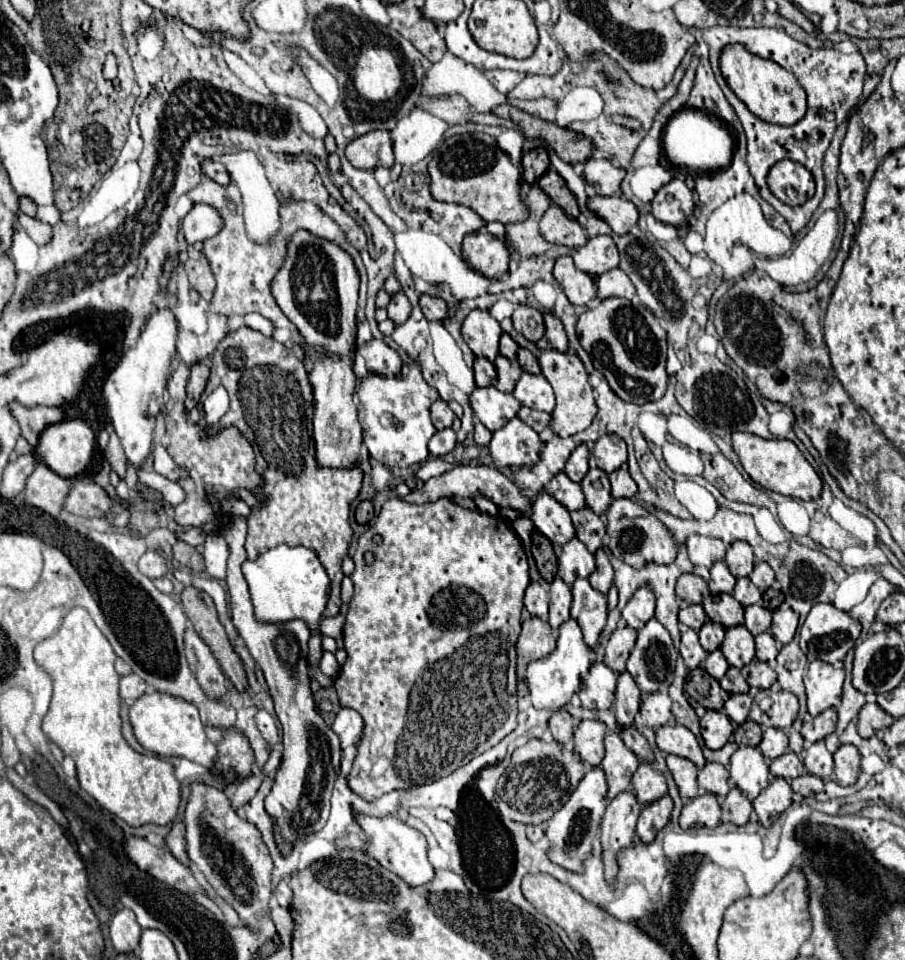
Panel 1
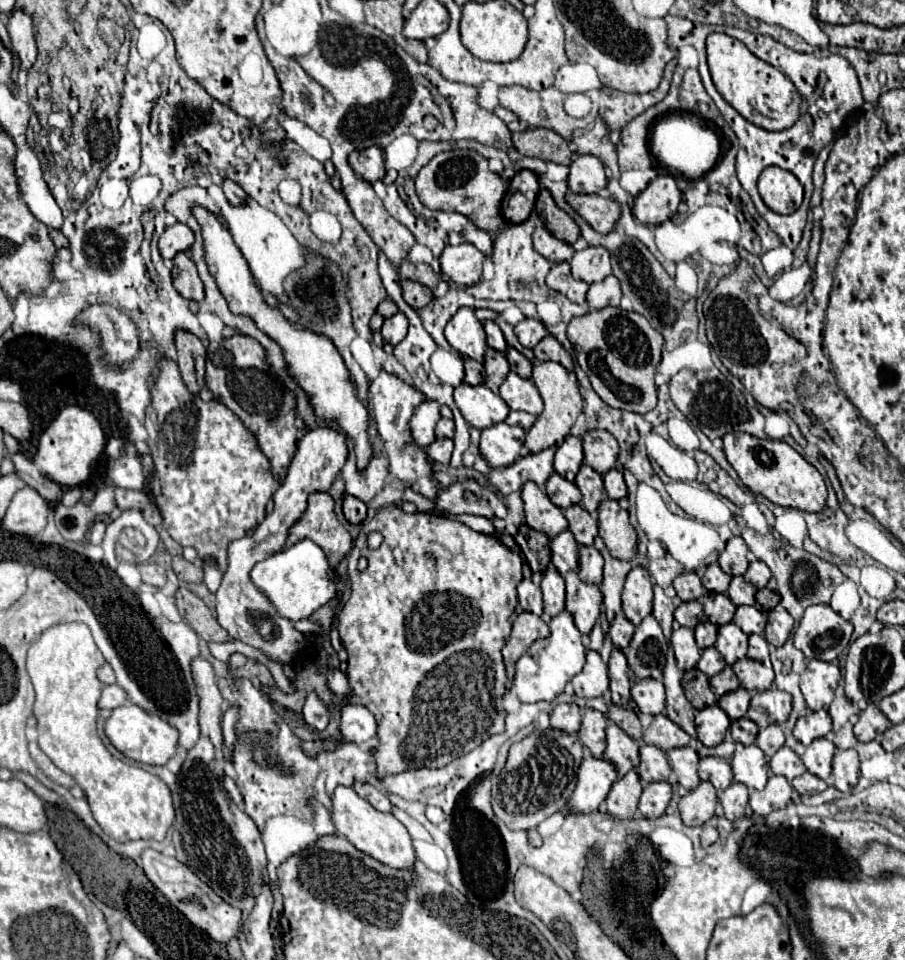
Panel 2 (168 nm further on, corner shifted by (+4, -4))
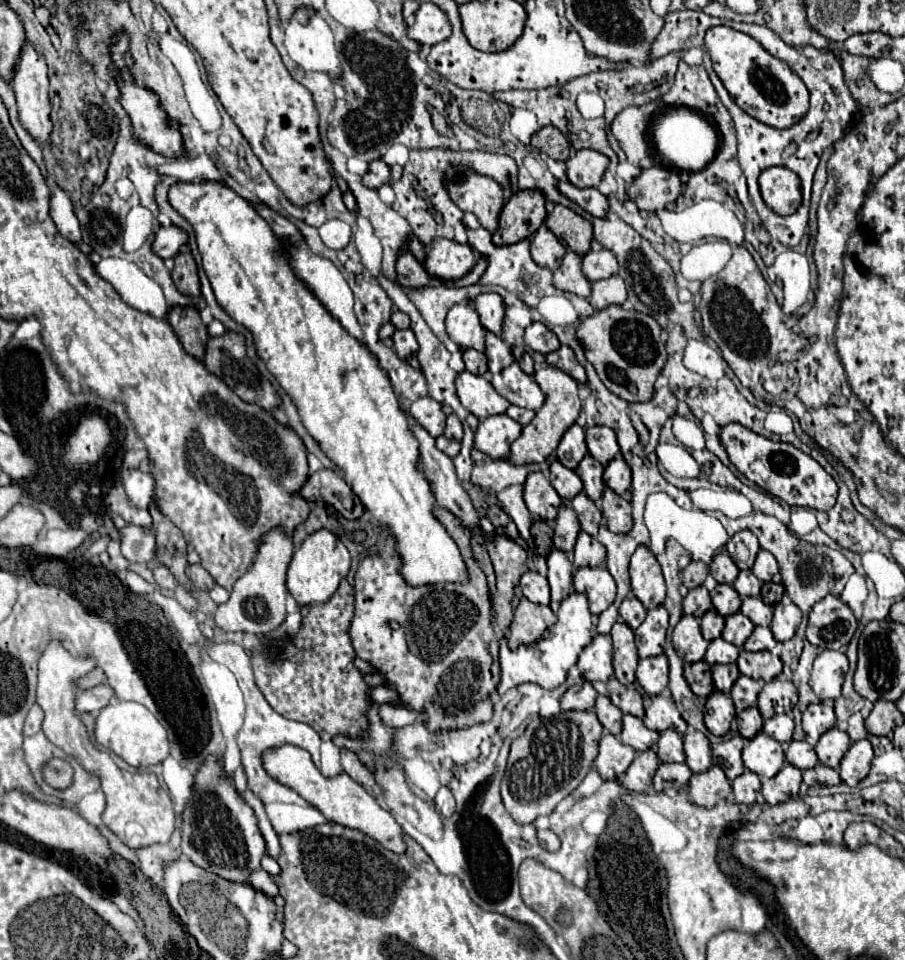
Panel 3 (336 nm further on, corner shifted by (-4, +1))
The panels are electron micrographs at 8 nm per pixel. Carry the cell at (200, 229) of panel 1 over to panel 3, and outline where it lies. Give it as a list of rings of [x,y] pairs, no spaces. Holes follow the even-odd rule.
[[[174,225],[170,227],[160,227],[154,243],[152,243],[152,251],[160,257],[160,259],[170,259],[178,253],[178,249],[186,243],[186,233]]]

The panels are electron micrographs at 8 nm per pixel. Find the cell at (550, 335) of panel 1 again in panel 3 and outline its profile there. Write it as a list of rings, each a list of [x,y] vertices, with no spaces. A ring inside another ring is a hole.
[[[562,345],[556,353],[548,353],[546,361],[548,361],[548,365],[558,367],[558,369],[564,371],[566,375],[570,375],[576,383],[586,383],[586,371],[584,371],[584,367],[576,361],[572,349],[568,349],[568,347]]]

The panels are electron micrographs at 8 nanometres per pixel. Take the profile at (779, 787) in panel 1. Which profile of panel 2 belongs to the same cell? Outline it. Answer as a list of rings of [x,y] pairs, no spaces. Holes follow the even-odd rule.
[[[770,776],[764,790],[754,790],[750,794],[750,808],[756,816],[768,816],[774,810],[786,808],[790,804],[792,786],[784,776]]]

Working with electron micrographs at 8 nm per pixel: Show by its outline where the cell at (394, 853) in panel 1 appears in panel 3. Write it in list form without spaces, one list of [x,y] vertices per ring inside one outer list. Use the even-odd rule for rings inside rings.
[[[288,743],[264,751],[262,753],[262,765],[264,765],[268,777],[294,789],[302,799],[306,799],[310,805],[314,805],[328,821],[334,821],[334,823],[350,827],[350,829],[360,829],[362,833],[374,837],[380,845],[384,845],[386,849],[390,849],[394,853],[404,851],[402,827],[350,775],[340,773],[336,777],[324,777],[318,771],[318,767],[314,765],[314,761],[306,749],[296,747],[296,745],[288,745]]]

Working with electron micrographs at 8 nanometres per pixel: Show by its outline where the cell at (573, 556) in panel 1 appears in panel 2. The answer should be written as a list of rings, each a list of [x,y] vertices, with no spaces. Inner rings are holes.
[[[570,530],[558,534],[552,544],[552,564],[556,566],[556,570],[564,576],[570,570],[578,570],[580,566],[580,556],[578,556],[578,544],[572,536]]]

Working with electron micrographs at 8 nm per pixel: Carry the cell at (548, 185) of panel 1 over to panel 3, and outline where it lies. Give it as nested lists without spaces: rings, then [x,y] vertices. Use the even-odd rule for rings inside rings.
[[[554,205],[546,217],[546,227],[574,253],[584,257],[590,251],[592,223],[576,215],[572,209]]]

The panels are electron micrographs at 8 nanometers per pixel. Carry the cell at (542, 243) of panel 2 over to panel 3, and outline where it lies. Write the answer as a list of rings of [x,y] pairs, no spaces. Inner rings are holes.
[[[542,225],[534,233],[534,237],[530,237],[530,255],[534,263],[540,267],[556,271],[560,267],[564,253],[566,253],[566,247],[546,225]]]

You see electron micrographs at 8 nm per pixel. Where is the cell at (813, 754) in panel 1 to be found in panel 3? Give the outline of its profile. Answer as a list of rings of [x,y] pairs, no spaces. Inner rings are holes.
[[[832,727],[816,743],[816,753],[818,753],[820,763],[824,763],[832,769],[838,769],[840,759],[844,757],[848,747],[850,747],[850,735],[846,731],[840,731],[838,727]]]

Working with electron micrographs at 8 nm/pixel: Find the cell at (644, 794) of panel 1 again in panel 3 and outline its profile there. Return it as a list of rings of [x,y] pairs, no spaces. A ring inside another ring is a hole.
[[[666,729],[660,733],[658,757],[662,763],[682,763],[684,761],[682,735],[676,729]]]

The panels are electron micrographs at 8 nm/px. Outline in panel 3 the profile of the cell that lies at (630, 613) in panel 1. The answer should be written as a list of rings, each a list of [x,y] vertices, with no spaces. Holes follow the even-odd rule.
[[[640,545],[632,555],[630,579],[634,595],[642,601],[646,609],[654,609],[656,605],[664,603],[666,583],[662,577],[662,569],[654,553],[646,545]]]

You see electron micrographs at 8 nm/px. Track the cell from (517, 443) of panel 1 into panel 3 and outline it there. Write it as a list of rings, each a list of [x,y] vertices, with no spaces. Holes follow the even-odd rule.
[[[506,413],[486,417],[478,423],[478,429],[474,431],[474,447],[492,459],[504,459],[510,453],[512,441],[520,435],[522,427],[512,421]]]

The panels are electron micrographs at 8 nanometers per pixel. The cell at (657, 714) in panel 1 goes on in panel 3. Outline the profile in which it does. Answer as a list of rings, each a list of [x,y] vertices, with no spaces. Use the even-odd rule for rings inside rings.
[[[666,655],[640,659],[638,669],[636,669],[636,679],[650,697],[662,693],[668,687],[668,659],[666,659]]]

